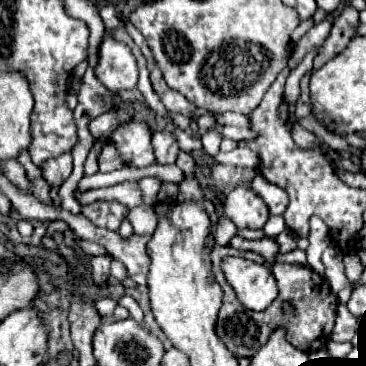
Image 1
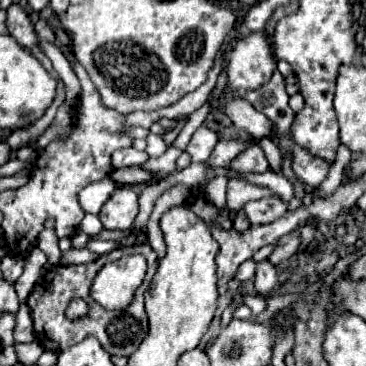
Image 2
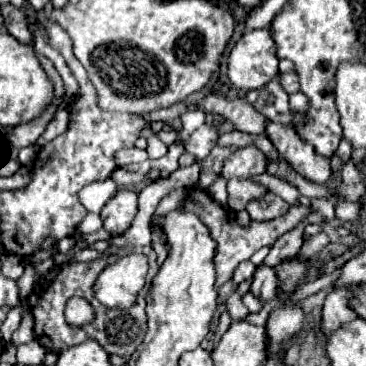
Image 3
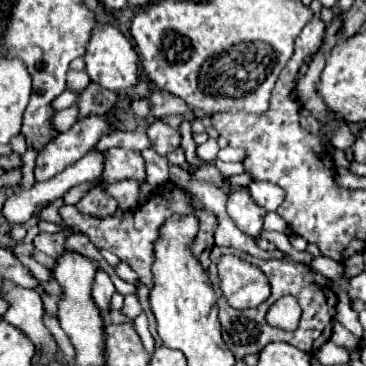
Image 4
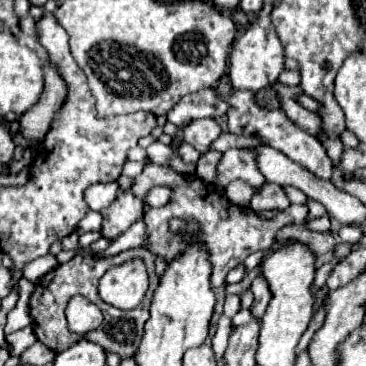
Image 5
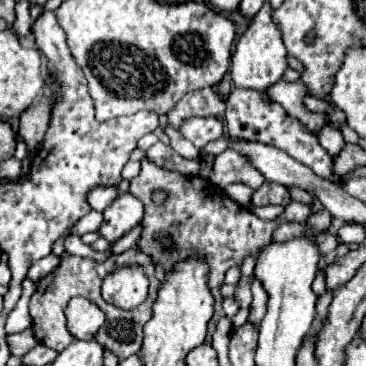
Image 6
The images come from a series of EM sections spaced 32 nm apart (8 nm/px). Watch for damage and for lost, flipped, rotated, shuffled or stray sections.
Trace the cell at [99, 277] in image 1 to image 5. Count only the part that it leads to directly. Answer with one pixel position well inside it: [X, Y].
[263, 295]

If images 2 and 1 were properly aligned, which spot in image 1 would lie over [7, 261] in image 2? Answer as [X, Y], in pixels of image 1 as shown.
[358, 261]

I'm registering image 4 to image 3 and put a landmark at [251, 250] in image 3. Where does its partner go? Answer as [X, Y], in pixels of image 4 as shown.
[114, 250]

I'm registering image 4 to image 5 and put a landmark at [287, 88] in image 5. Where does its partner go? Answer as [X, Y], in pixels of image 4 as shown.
[78, 88]

